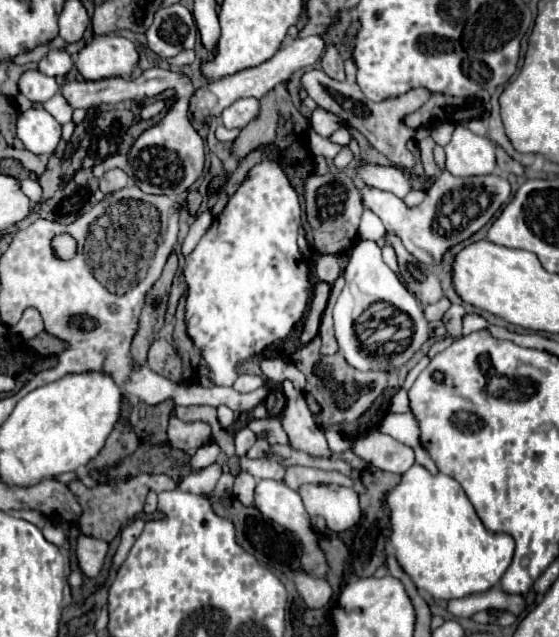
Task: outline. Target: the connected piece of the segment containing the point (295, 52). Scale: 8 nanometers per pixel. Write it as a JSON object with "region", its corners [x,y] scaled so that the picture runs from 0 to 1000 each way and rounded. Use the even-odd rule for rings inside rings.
{"region":[[[553,57],[553,60],[528,60],[524,66],[510,69],[488,91],[481,91],[478,97],[456,104],[456,107],[442,107],[442,110],[431,110],[424,116],[413,116],[413,119],[399,119],[392,126],[381,126],[374,129],[370,135],[363,138],[352,138],[338,157],[338,176],[345,179],[345,185],[352,192],[363,192],[367,185],[377,185],[377,182],[395,182],[395,176],[413,166],[420,157],[428,154],[442,154],[442,151],[453,151],[453,154],[467,154],[474,151],[485,138],[492,138],[496,132],[510,129],[524,113],[531,110],[542,110],[549,104],[560,104],[574,85],[581,78],[581,66],[574,57]]]}

